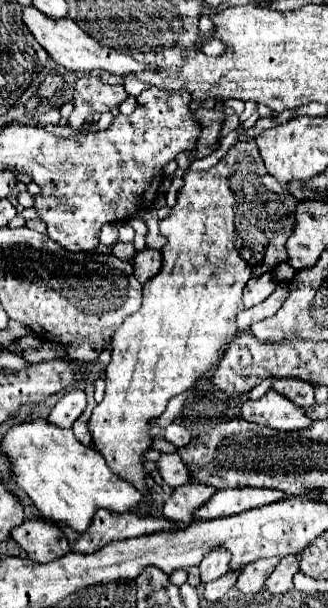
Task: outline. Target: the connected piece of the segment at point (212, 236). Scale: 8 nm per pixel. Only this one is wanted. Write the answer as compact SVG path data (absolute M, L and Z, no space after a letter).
M248 139L248 141L236 141L228 153L208 171L192 171L192 169L186 169L184 171L184 177L182 177L184 185L180 187L178 195L176 195L176 205L170 209L170 215L166 219L160 221L160 233L168 239L168 243L164 245L162 249L162 257L164 257L164 265L160 269L160 273L156 277L152 277L150 281L144 283L144 293L142 293L142 307L138 313L126 317L126 321L118 327L118 331L112 335L112 343L110 343L110 349L112 349L112 361L110 365L106 367L106 395L104 399L94 407L92 411L92 417L88 421L88 431L92 435L92 447L106 459L106 463L110 465L110 469L124 481L130 481L144 497L148 497L148 477L150 477L150 471L144 467L144 453L152 447L152 435L150 435L150 429L152 429L152 419L158 419L168 401L186 391L188 387L192 387L202 375L206 375L208 371L212 371L212 367L218 365L218 361L222 359L222 353L226 349L226 345L234 339L236 335L236 313L244 309L244 303L242 303L242 293L244 293L244 287L250 279L250 275L260 275L264 273L266 269L272 269L276 267L278 263L286 261L286 237L290 235L290 229L294 229L294 205L298 203L284 185L280 185L270 173L266 173L264 169L264 161L260 157L260 151L258 151L258 145L254 143L254 139Z

